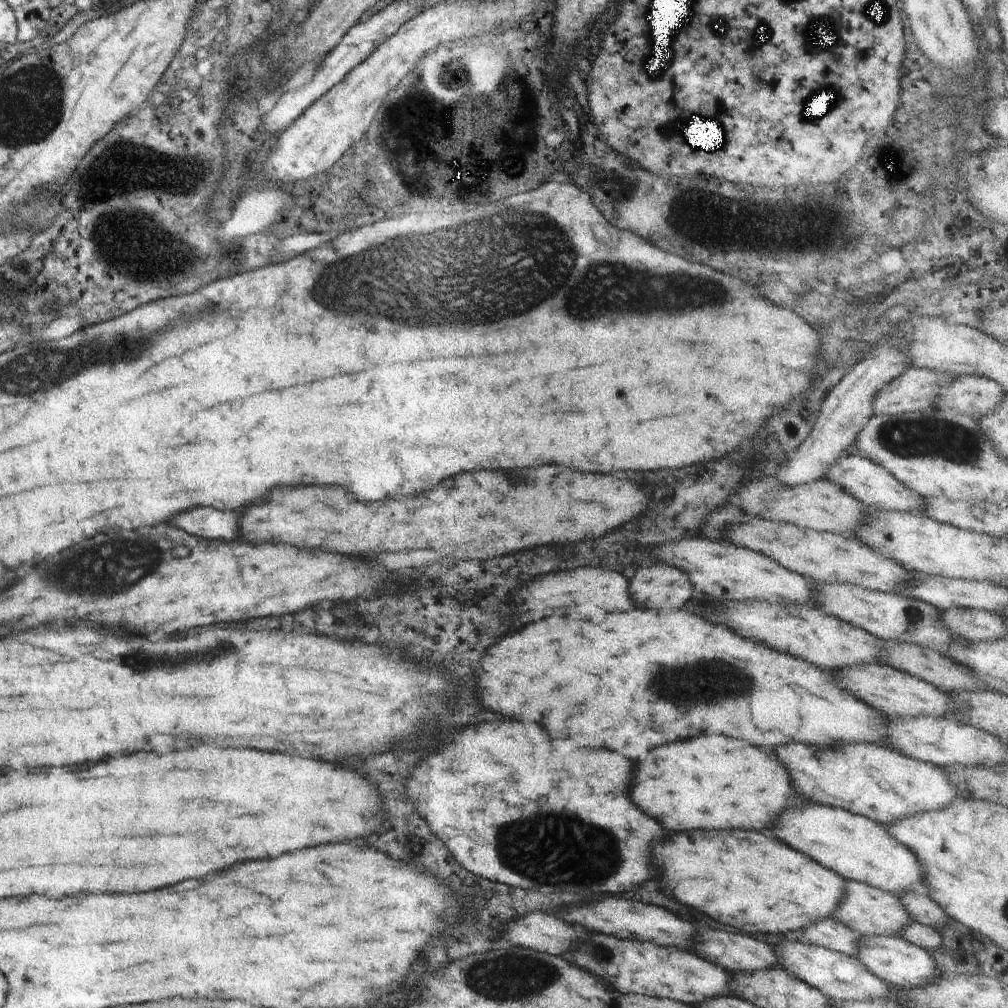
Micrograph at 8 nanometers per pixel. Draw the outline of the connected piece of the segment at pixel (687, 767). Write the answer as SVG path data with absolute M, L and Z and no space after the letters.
M706 736L706 738L688 738L682 742L670 742L668 746L658 746L652 750L650 758L638 762L638 770L634 770L634 804L658 820L668 832L684 832L684 830L762 830L772 824L774 818L784 808L799 807L806 802L800 798L790 784L788 772L784 766L776 762L772 754L764 754L758 748L732 740L726 736Z

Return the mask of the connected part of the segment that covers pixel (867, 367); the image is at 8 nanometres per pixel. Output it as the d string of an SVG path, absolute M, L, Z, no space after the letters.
M882 345L881 347L876 347L870 356L859 358L851 368L848 368L848 371L840 379L840 382L835 384L835 386L830 389L830 392L825 396L820 407L820 414L814 423L813 432L810 432L810 434L797 446L793 454L789 455L788 460L784 465L775 467L774 476L777 478L776 483L795 485L822 479L825 470L834 461L837 461L838 457L842 456L842 454L846 454L848 446L855 442L856 437L860 430L862 430L865 422L874 414L872 406L874 395L887 382L900 376L908 366L910 366L909 358L893 345Z

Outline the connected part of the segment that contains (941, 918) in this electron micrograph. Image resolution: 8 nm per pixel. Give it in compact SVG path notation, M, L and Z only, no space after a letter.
M920 884L904 891L899 899L912 921L934 928L954 921L922 890Z

